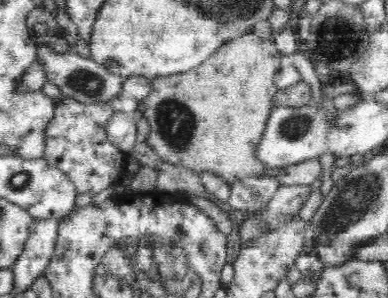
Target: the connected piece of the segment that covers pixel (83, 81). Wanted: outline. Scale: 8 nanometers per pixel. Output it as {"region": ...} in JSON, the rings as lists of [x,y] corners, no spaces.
{"region":[[[51,50],[48,55],[40,55],[40,57],[46,63],[49,81],[56,85],[66,98],[78,100],[86,105],[111,105],[122,95],[124,78],[110,74],[106,68],[94,63],[92,58],[82,58],[72,51],[57,54],[54,50]]]}

